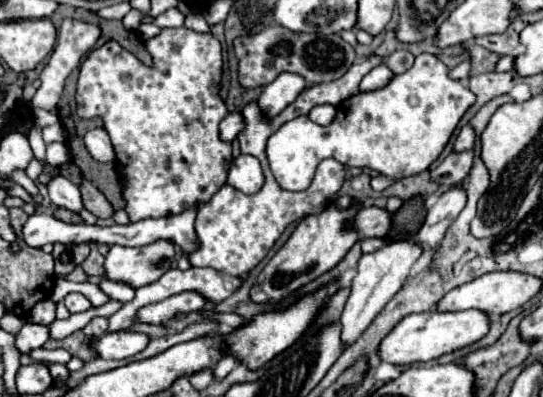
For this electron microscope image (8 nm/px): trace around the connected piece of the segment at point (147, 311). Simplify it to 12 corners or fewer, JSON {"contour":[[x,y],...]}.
{"contour":[[199,293],[141,307],[143,323],[163,323],[177,315],[199,311],[207,301]]}

